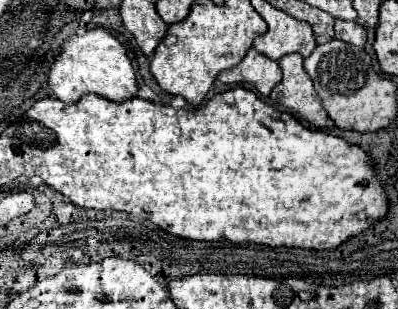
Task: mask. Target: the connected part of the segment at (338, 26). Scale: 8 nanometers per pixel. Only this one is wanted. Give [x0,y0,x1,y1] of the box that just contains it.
[335,20,367,48]

